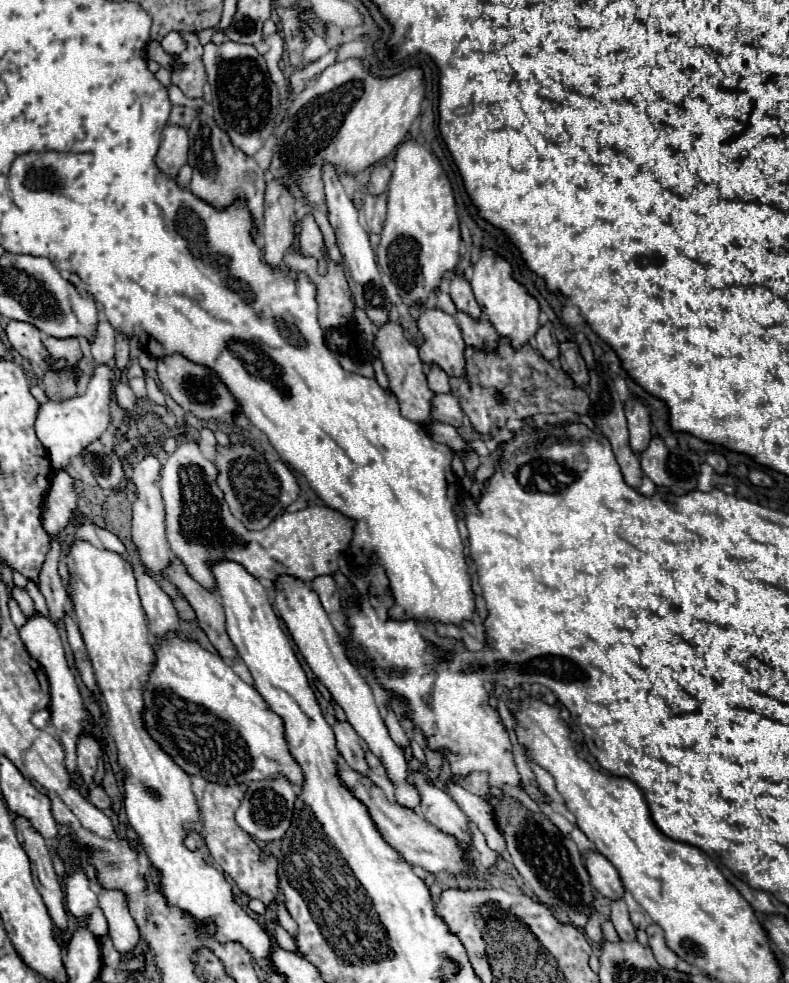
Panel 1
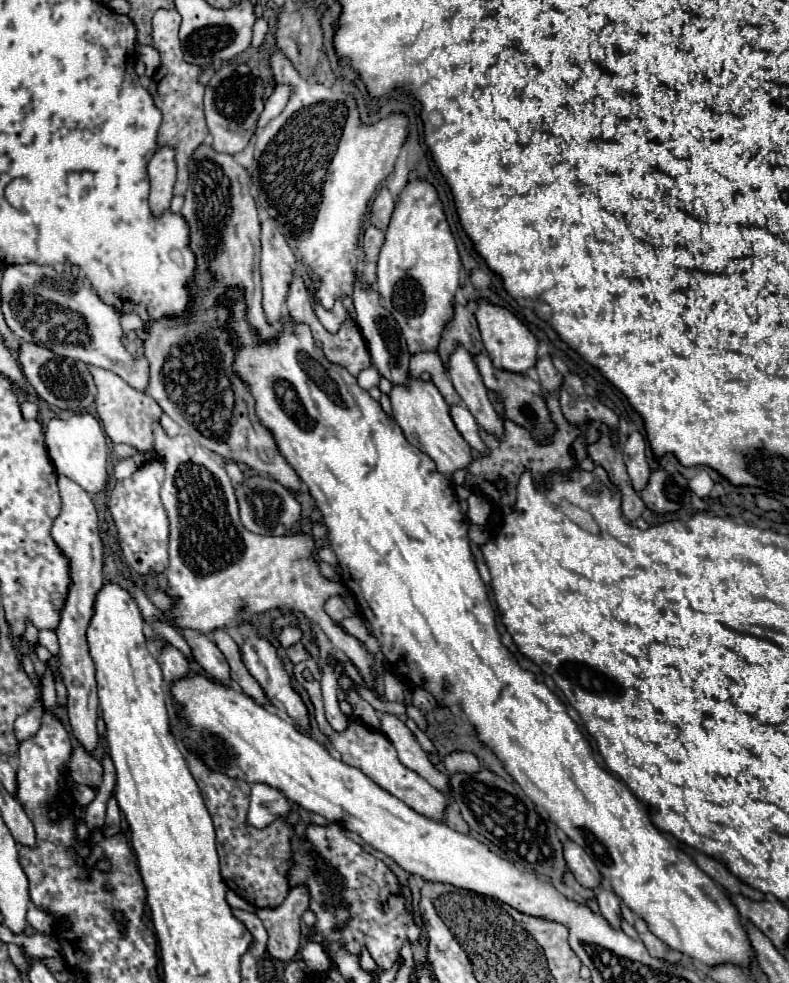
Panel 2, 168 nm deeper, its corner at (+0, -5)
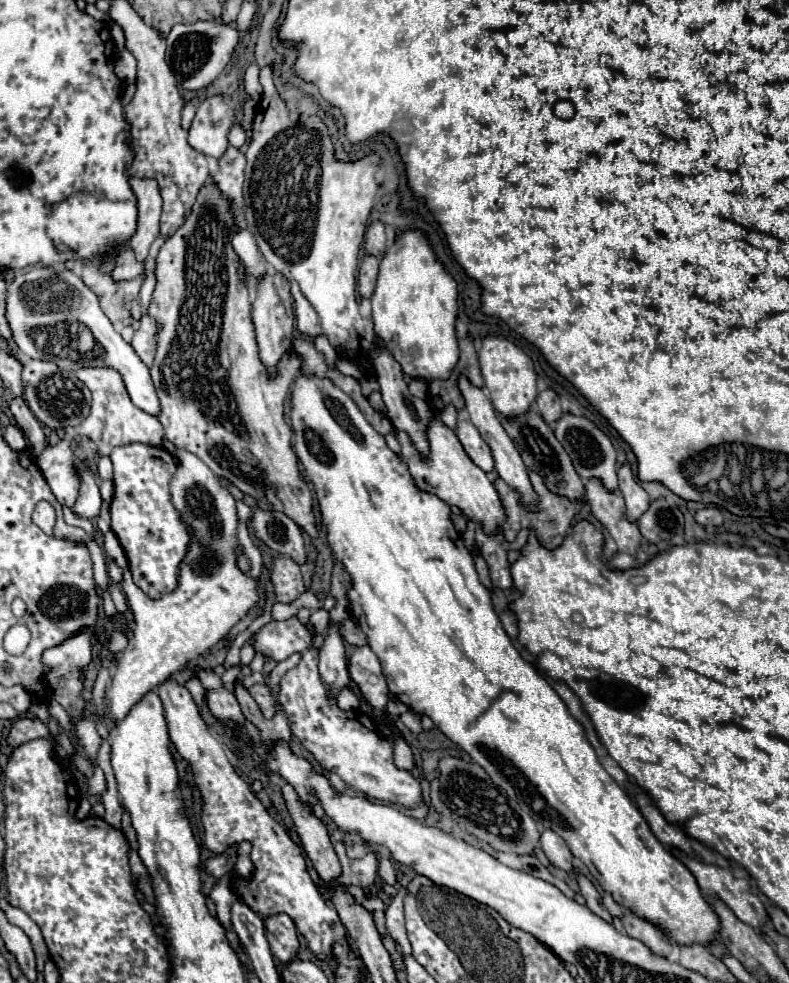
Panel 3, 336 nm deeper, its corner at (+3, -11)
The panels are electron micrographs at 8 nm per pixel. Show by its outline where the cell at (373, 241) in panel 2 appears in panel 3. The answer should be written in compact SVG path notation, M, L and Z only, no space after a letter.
M367 253L361 261L361 269L359 269L359 277L357 277L361 297L371 297L373 295L373 287L375 287L375 281L377 281L377 271L379 271L379 259Z

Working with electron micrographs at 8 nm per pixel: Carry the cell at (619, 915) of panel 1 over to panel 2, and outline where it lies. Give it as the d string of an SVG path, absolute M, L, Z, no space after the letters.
M596 889L596 901L600 905L600 913L604 915L604 919L614 929L620 929L620 921L622 921L622 915L620 915L620 899L612 891Z

